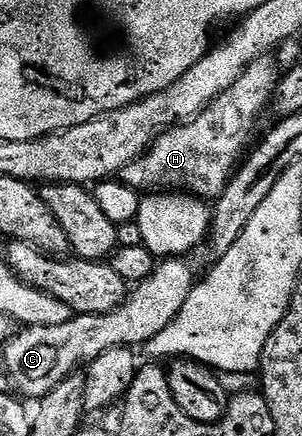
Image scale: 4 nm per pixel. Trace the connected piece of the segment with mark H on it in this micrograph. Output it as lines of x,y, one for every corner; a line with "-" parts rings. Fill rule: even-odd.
272,57
255,59
205,111
163,131
140,158
119,172
120,182
141,193
179,191
205,201
219,199
257,138
256,126
269,110
281,74

